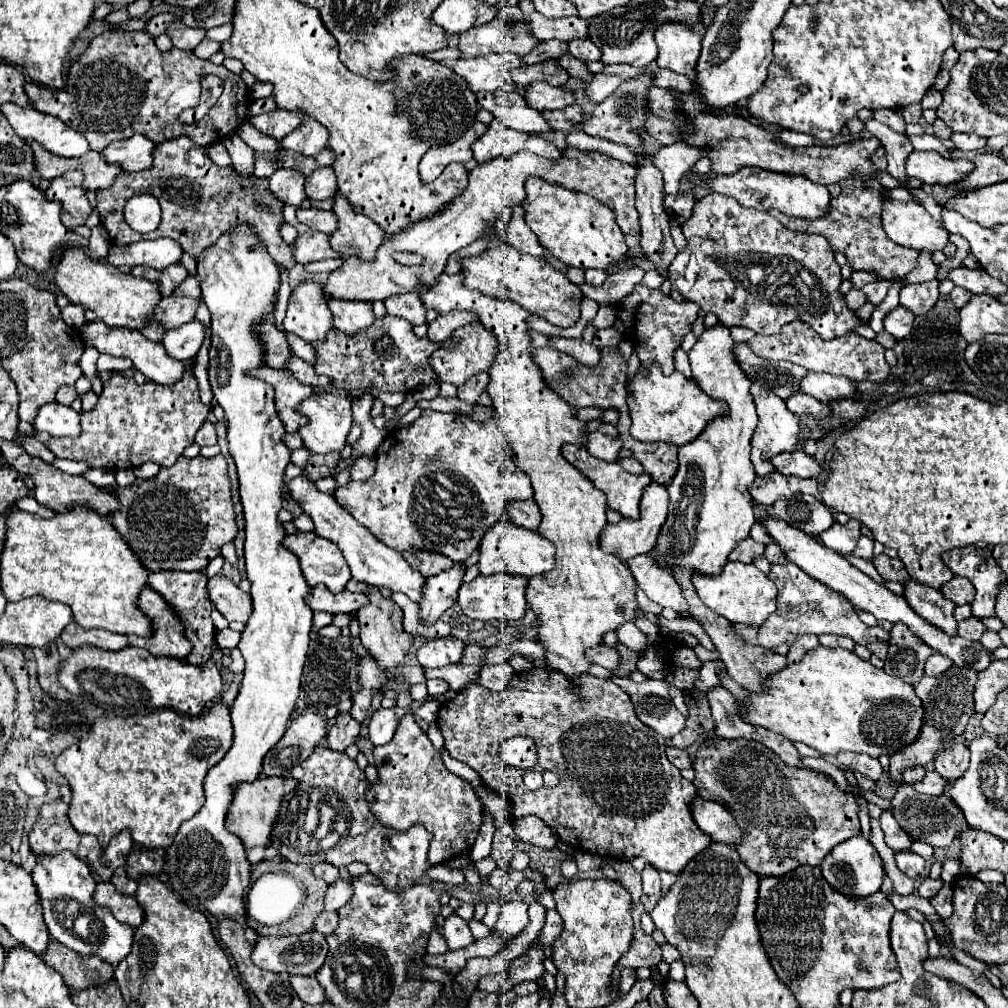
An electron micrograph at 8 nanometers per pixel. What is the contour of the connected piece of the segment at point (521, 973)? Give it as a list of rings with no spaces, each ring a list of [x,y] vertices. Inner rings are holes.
[[[534,944],[528,954],[523,954],[513,960],[507,969],[508,974],[506,982],[502,987],[503,991],[506,992],[512,989],[514,984],[518,984],[522,980],[538,980],[544,974],[542,960],[544,960],[544,954],[538,948],[538,944]]]

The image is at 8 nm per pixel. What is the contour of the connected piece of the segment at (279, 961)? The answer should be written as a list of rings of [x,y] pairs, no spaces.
[[[310,930],[310,932],[304,932],[300,936],[284,936],[284,938],[260,936],[252,948],[252,962],[264,970],[270,970],[270,972],[288,972],[288,974],[312,976],[324,964],[326,954],[328,954],[328,946],[326,946],[324,934]]]

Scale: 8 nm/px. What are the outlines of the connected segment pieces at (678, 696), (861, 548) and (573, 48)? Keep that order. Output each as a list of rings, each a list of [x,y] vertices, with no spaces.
[[[670,686],[670,698],[672,698],[672,704],[678,708],[678,712],[680,712],[684,718],[688,718],[688,708],[686,708],[686,704],[684,704],[684,694],[682,694],[682,690],[678,690],[676,686]]]
[[[862,536],[860,540],[858,540],[858,544],[856,544],[856,548],[854,548],[854,552],[852,552],[856,558],[864,558],[864,560],[872,560],[872,538],[868,538],[868,536]]]
[[[588,38],[570,40],[570,42],[568,42],[568,52],[570,52],[574,58],[584,60],[584,62],[588,62],[588,60],[598,60],[598,54],[600,54],[598,46],[594,46]]]

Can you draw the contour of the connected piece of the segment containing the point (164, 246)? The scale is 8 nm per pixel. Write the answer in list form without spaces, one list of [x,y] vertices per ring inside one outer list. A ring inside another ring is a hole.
[[[168,238],[152,240],[152,242],[132,242],[132,244],[112,244],[108,248],[108,262],[112,266],[150,266],[150,268],[166,268],[180,260],[182,248],[178,242],[170,242]]]

